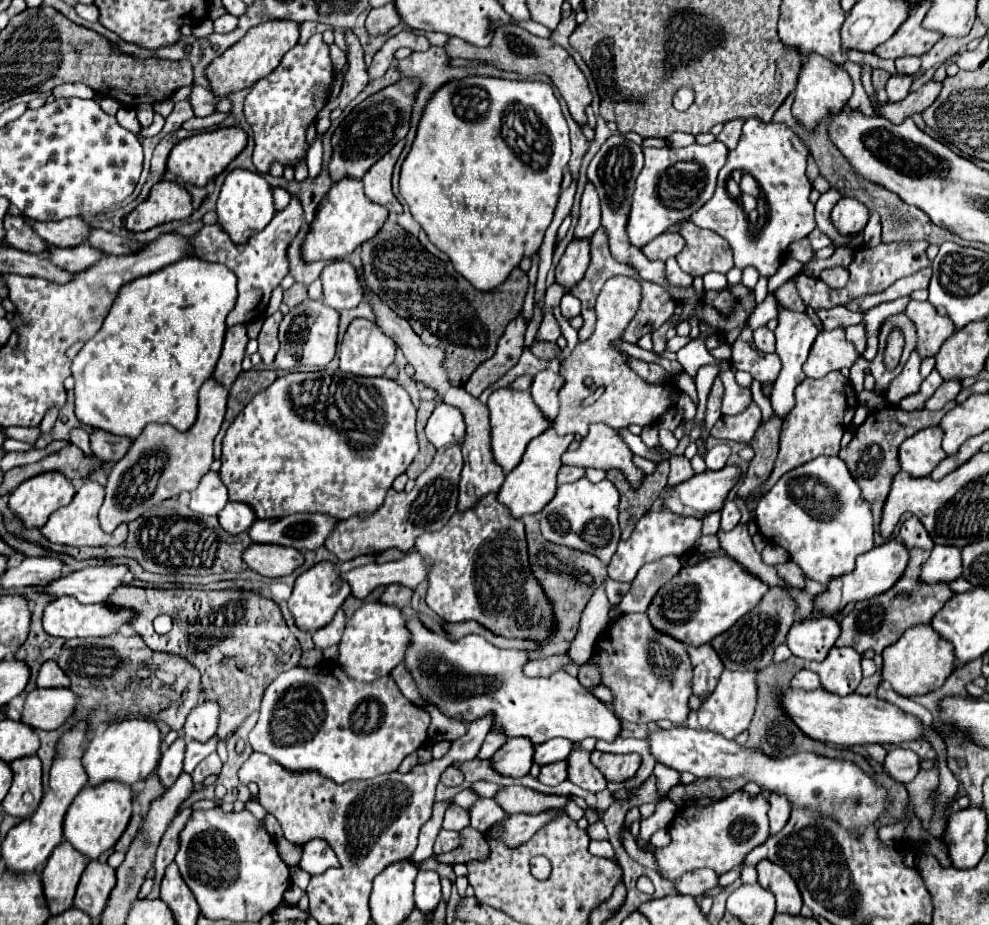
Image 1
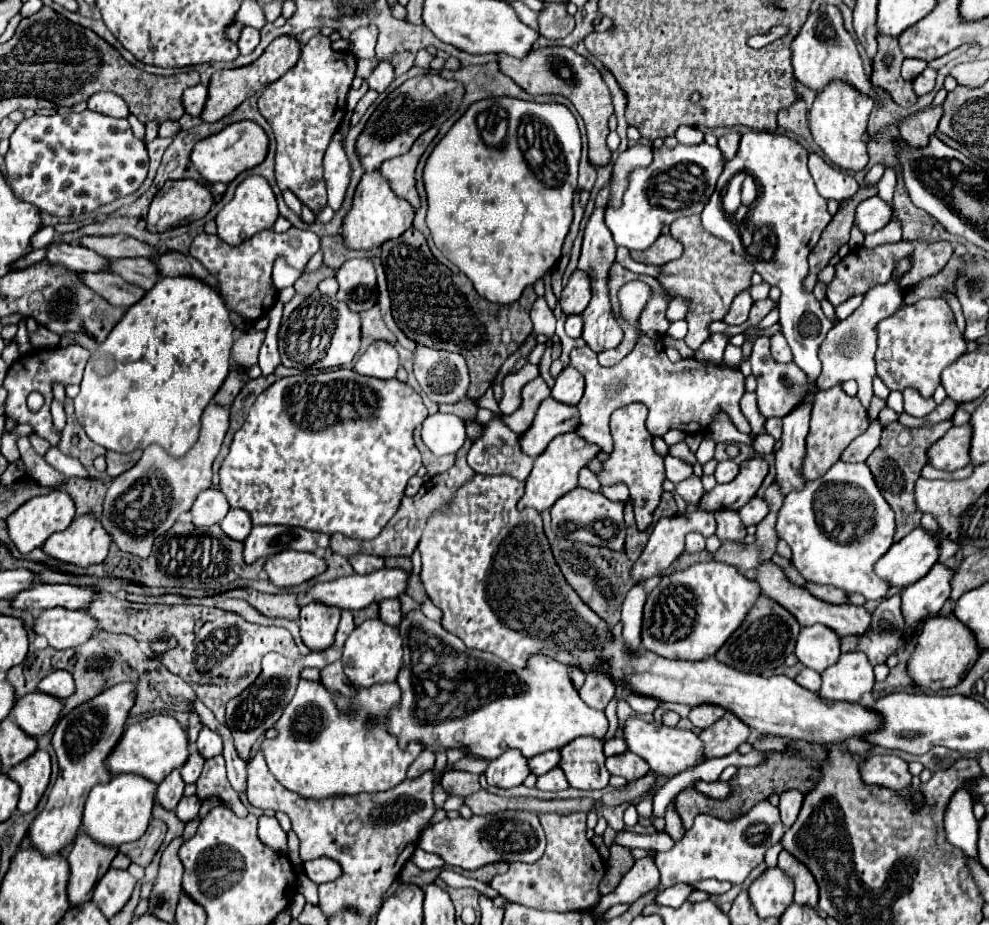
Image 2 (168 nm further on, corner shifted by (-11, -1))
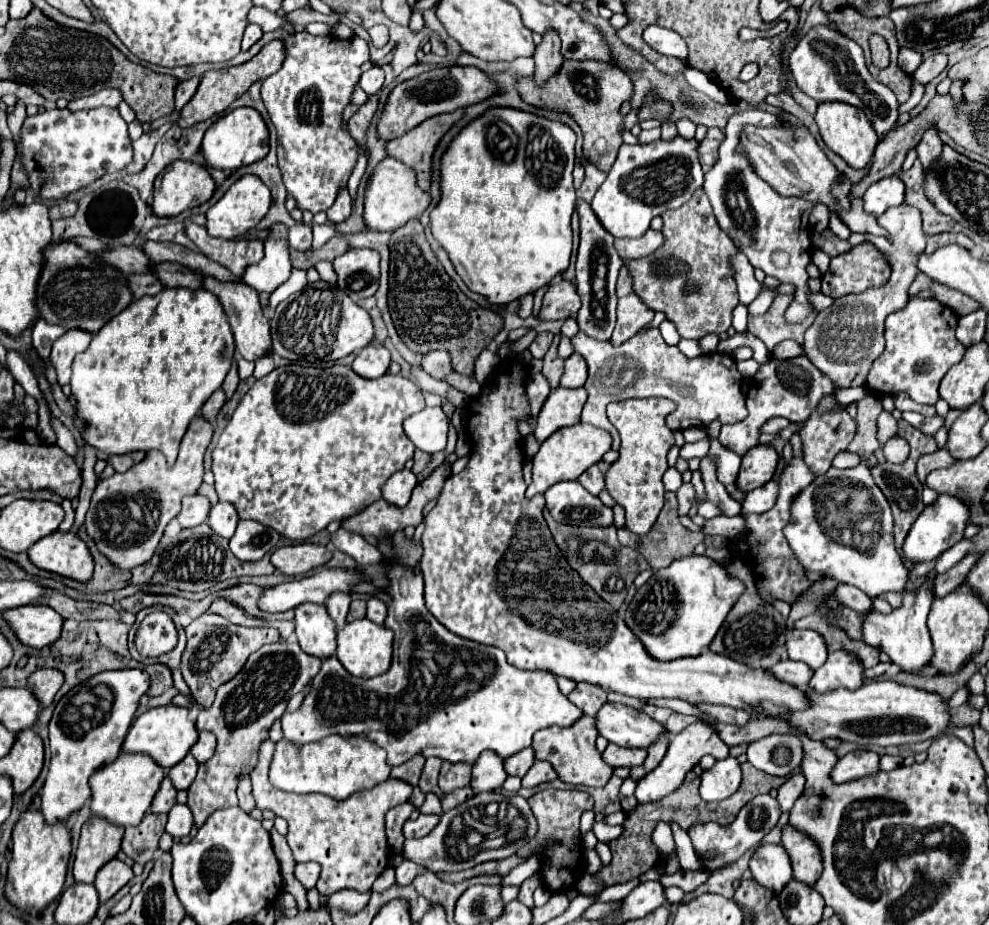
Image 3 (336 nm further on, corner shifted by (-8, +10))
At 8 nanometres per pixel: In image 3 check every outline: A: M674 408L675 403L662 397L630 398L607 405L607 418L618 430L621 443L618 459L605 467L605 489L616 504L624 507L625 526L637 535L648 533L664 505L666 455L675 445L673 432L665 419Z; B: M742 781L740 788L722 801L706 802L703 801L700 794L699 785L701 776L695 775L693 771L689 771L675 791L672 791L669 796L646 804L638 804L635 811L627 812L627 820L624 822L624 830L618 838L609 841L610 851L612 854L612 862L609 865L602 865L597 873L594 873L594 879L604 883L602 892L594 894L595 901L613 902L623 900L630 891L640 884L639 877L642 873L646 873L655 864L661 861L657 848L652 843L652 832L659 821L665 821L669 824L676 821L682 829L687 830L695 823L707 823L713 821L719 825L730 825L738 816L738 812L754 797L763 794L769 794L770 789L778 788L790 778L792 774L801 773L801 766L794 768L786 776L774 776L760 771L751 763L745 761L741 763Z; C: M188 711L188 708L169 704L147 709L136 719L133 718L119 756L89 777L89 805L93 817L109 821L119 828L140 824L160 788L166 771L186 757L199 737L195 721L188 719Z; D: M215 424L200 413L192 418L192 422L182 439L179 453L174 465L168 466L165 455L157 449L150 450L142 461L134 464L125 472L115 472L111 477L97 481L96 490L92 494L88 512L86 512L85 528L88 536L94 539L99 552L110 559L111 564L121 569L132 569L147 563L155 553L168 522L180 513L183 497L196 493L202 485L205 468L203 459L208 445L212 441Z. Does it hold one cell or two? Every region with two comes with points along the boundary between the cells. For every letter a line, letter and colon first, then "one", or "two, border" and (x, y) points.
A: one
B: two, border (638, 878), (631, 878), (625, 882), (618, 882), (605, 887)
C: two, border (121, 753), (139, 752), (148, 755), (165, 771)
D: one

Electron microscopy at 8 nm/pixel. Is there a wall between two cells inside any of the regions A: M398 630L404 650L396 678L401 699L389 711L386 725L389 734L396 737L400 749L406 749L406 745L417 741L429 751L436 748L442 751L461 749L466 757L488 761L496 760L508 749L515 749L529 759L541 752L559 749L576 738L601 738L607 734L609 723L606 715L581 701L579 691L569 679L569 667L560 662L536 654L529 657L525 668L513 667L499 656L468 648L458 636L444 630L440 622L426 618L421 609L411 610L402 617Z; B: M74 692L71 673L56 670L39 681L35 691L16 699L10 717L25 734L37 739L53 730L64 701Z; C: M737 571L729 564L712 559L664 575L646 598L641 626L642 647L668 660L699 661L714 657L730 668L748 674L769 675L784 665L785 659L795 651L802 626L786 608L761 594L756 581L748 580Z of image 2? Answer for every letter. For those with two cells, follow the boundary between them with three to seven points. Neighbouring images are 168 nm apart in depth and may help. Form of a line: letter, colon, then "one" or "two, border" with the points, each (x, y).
A: one
B: two, border (35, 690), (42, 691), (63, 701)
C: two, border (761, 594), (748, 610), (740, 625), (720, 646), (714, 656)

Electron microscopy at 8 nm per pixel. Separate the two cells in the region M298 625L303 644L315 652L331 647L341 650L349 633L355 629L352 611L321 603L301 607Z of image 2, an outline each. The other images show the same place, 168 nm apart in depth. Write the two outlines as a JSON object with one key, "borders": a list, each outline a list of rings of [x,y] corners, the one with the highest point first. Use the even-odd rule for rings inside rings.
{"borders":[[[[321,603],[301,607],[298,625],[303,644],[315,652],[334,647],[341,612],[339,608]]],[[[343,610],[340,614],[340,621],[334,642],[334,648],[337,648],[337,651],[343,648],[344,642],[347,640],[349,633],[353,632],[354,629],[355,626],[352,611]]]]}

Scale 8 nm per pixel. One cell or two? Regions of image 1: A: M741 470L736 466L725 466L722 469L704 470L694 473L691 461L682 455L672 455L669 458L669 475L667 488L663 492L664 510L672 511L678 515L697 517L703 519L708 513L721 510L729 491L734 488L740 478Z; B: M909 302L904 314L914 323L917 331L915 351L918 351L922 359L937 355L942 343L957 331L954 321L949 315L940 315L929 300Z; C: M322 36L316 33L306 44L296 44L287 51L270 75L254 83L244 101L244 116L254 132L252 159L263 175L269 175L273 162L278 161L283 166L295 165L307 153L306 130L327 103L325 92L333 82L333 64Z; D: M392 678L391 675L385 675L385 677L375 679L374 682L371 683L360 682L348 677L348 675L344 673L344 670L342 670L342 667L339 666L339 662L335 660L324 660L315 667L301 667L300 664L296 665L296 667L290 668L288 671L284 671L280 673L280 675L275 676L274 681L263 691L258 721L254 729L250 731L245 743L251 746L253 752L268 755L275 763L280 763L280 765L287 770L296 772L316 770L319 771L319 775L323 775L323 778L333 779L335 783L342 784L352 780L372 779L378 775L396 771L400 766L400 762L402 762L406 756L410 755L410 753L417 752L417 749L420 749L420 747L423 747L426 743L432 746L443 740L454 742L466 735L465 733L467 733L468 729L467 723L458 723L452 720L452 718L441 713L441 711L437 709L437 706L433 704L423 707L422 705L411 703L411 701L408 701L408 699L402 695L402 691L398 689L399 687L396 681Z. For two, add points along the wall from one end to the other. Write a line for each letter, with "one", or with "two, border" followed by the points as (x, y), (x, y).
A: two, border (695, 474), (677, 485), (667, 487)
B: one
C: one
D: two, border (428, 705), (426, 707), (430, 716), (430, 722), (427, 727), (428, 742)

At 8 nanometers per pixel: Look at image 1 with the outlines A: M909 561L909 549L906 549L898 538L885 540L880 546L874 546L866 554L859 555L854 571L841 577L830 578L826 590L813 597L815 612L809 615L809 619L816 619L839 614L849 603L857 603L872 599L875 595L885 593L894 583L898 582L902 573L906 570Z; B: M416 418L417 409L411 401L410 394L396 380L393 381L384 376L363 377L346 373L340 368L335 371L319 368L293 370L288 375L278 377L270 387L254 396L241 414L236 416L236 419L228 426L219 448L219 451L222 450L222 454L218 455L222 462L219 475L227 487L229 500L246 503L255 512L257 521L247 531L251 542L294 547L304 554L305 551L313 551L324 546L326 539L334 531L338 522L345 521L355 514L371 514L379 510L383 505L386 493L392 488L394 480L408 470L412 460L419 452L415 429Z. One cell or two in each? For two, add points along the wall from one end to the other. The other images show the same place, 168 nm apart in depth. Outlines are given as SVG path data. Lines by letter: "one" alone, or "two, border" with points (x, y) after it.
A: one
B: two, border (257, 519), (280, 517), (303, 511), (319, 511), (327, 513), (339, 521)

